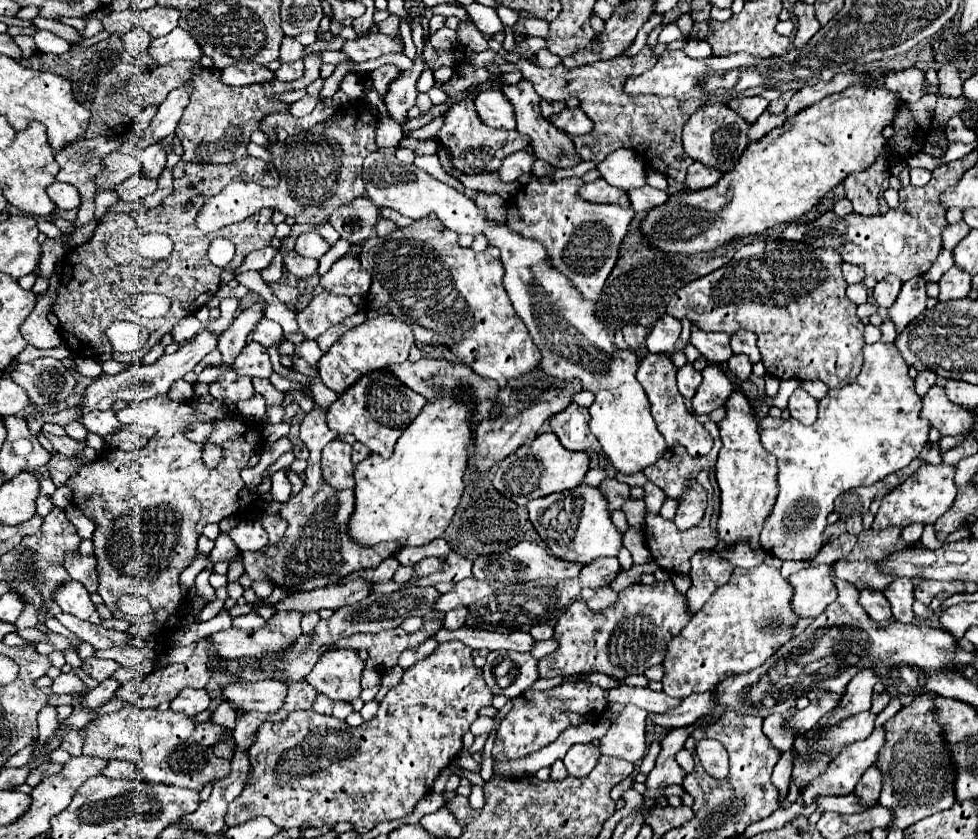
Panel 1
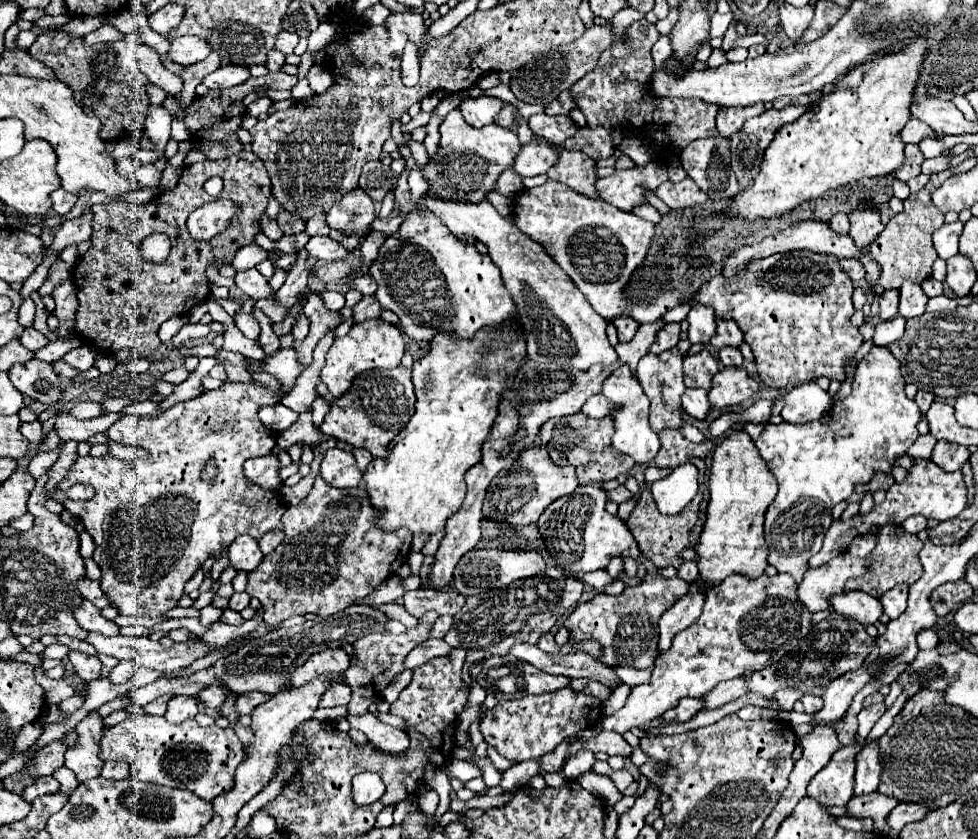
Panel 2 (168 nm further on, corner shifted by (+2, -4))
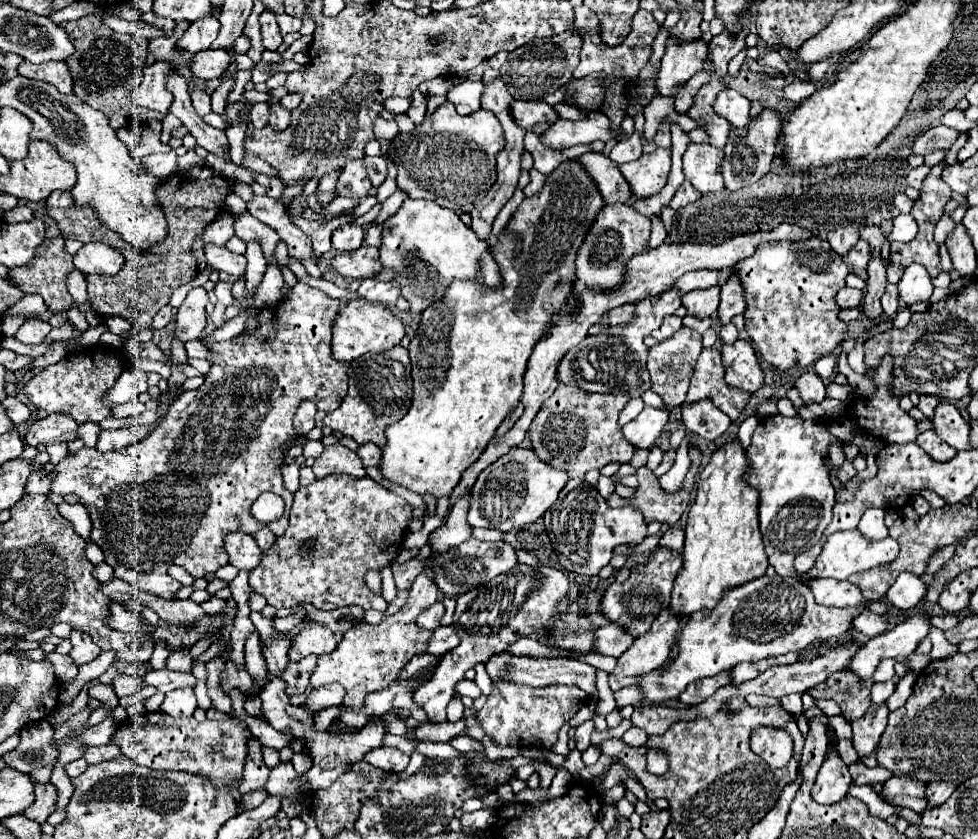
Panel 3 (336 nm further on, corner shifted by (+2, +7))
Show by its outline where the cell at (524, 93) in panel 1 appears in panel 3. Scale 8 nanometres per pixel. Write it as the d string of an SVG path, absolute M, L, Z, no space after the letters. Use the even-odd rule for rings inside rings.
M589 152L575 160L583 164L587 174L597 182L597 188L607 204L631 200L631 186L627 186L627 180L623 180L617 162L613 162L601 152Z

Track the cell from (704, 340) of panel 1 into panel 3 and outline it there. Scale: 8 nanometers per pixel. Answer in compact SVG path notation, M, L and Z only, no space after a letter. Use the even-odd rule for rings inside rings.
M719 286L705 288L705 290L695 290L683 294L683 306L687 308L689 316L695 318L709 318L717 312L719 306Z

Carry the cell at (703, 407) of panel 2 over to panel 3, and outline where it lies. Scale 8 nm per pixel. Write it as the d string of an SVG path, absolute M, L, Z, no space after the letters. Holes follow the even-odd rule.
M711 400L683 404L681 414L687 430L699 434L705 440L717 440L731 424L731 418L727 418L719 408L715 408Z

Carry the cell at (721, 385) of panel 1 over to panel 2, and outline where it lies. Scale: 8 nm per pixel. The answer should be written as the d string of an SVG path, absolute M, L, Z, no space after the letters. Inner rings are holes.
M721 369L711 381L711 391L707 393L711 407L721 409L729 405L741 405L757 393L757 381L747 375L745 369Z

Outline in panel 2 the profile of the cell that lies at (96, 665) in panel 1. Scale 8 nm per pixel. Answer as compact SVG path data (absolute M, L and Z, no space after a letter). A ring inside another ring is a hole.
M71 651L71 653L69 653L69 661L73 663L73 667L77 669L77 673L79 673L81 679L85 679L85 681L99 679L103 663L101 663L97 657L89 657L89 655L83 655L83 653L77 653L77 651Z

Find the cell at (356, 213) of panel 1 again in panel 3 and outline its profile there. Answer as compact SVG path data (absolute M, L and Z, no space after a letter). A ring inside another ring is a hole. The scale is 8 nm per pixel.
M351 160L341 168L341 176L337 180L339 196L349 196L349 198L359 200L367 196L369 188L371 188L371 182L367 178L363 160Z

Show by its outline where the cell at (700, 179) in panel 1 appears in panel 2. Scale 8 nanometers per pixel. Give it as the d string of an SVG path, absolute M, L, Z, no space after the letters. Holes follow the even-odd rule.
M685 177L681 183L661 183L657 189L655 189L657 197L663 199L671 209L683 209L683 207L693 207L693 205L701 205L705 203L709 197L707 193L703 193L699 189L699 185Z

